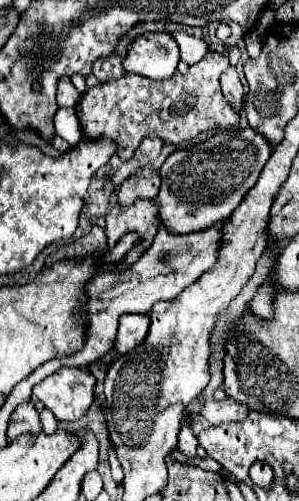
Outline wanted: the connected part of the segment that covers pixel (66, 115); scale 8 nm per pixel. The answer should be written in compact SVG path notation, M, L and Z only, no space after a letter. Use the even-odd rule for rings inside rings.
M59 108L55 114L55 132L67 140L71 146L75 146L81 140L79 130L79 118L75 118L75 108Z

